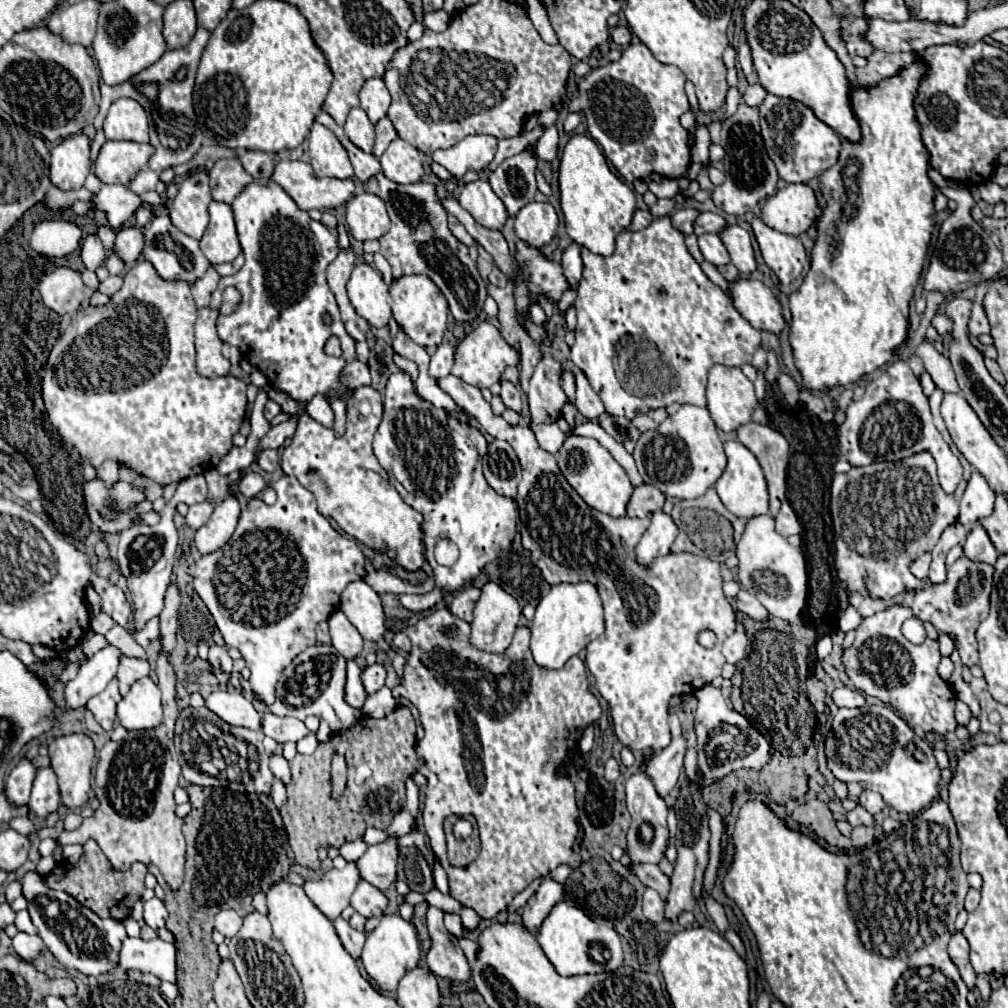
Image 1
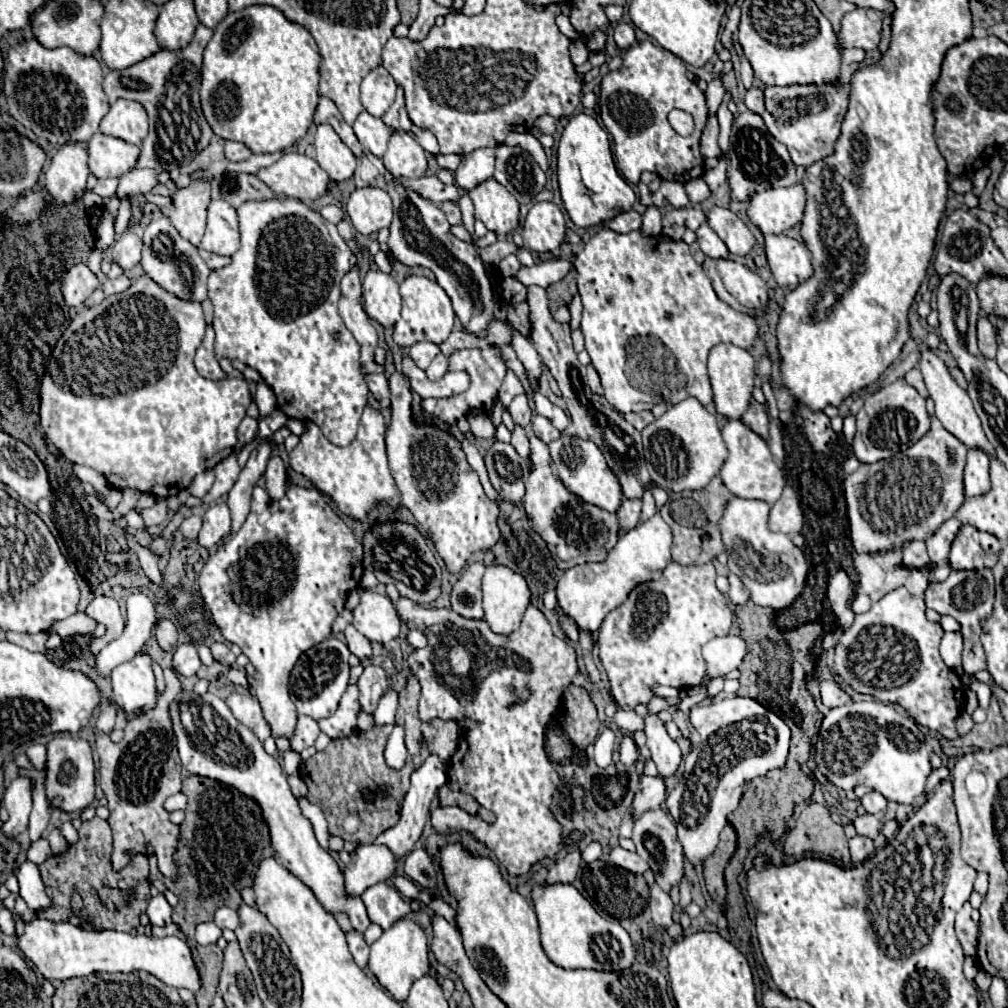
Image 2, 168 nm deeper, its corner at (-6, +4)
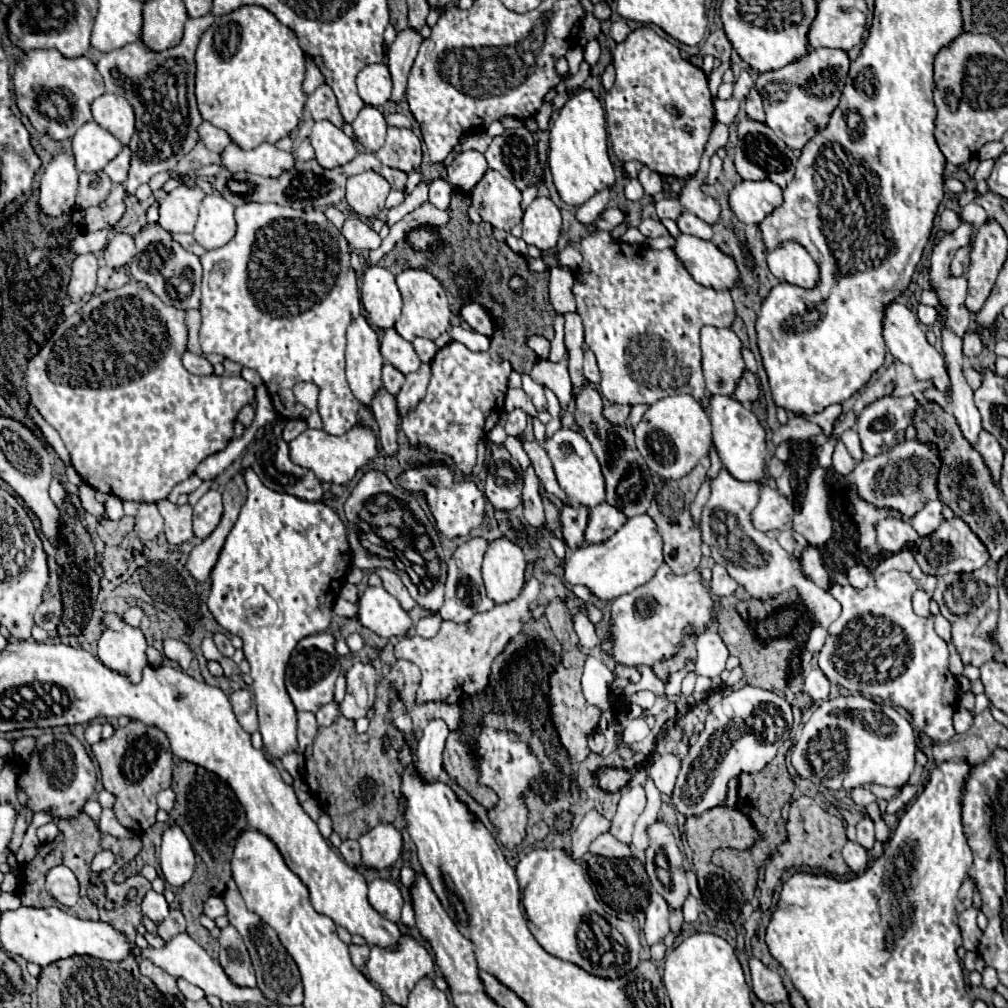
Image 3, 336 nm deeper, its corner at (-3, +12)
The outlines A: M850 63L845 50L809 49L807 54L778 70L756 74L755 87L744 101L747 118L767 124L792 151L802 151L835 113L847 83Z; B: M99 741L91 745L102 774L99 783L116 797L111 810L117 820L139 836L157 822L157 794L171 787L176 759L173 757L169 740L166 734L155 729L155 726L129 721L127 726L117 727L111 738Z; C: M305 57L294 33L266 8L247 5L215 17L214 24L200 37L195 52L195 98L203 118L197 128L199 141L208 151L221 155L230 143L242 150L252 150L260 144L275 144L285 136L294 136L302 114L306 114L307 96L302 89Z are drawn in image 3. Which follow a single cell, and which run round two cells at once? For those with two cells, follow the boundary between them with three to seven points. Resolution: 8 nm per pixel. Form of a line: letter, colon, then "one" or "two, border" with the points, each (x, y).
A: two, border (755, 87), (762, 101), (765, 122)
B: one
C: two, border (203, 121), (209, 121), (219, 127), (232, 142)

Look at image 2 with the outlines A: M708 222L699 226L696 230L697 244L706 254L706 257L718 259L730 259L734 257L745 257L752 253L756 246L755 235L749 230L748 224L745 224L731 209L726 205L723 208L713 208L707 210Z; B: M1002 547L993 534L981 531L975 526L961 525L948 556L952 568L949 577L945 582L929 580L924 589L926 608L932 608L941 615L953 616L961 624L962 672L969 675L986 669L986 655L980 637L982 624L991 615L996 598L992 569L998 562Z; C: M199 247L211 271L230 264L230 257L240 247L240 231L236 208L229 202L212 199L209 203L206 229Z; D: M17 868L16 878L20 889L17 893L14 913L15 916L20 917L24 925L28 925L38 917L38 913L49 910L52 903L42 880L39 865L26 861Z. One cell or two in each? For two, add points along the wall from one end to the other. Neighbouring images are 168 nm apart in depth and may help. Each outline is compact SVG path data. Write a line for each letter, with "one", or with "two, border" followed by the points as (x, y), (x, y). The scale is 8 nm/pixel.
A: two, border (706, 222), (726, 245), (731, 255)
B: two, border (951, 569), (971, 569), (991, 569)
C: two, border (200, 249), (215, 253), (229, 257)
D: two, border (17, 896), (26, 905), (37, 913)

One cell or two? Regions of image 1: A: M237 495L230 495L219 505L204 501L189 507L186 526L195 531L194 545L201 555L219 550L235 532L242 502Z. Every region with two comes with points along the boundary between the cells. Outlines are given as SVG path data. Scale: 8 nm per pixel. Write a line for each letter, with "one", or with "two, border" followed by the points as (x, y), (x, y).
A: two, border (216, 505), (210, 516), (196, 531)

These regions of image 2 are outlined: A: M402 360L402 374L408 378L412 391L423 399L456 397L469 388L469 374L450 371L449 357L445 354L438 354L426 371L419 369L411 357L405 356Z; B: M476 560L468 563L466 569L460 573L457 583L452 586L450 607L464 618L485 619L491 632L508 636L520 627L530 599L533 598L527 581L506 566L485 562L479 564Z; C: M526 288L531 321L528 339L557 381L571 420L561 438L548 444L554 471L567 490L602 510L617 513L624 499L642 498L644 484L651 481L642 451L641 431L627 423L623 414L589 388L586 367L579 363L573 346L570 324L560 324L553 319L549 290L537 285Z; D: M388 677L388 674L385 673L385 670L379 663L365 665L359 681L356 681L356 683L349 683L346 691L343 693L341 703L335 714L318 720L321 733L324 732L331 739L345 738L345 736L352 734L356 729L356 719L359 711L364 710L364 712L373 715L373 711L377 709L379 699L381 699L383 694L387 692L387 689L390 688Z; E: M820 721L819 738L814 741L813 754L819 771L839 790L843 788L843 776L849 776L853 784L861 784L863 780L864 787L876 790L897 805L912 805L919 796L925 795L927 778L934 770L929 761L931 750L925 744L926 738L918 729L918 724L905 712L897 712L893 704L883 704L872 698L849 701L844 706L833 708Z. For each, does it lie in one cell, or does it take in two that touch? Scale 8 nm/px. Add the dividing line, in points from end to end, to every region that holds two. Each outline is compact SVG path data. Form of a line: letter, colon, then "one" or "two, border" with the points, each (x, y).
A: two, border (426, 371), (426, 375), (433, 380), (449, 371)
B: two, border (486, 564), (481, 578), (481, 606), (484, 618)
C: two, border (563, 432), (590, 439), (594, 443), (603, 454), (610, 469), (616, 475), (624, 498)
D: two, border (356, 682), (358, 700), (362, 709)
E: one

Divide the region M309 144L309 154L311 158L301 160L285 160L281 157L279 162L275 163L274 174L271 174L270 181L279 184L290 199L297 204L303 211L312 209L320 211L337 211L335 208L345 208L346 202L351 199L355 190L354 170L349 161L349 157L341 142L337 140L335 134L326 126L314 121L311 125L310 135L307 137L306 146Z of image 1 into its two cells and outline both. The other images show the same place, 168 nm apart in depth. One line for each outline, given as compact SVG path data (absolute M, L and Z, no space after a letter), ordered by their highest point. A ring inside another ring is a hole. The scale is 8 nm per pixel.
M314 121L306 146L308 144L309 154L311 154L308 160L315 175L339 180L354 177L353 166L349 161L347 151L329 128Z
M281 157L280 161L275 163L274 174L271 174L269 180L279 184L289 194L290 199L303 211L315 209L335 212L337 211L335 208L339 208L339 206L343 209L346 202L354 196L355 190L355 183L352 179L339 180L315 175L315 171L307 159L305 162L301 162L301 160L291 162L291 160L285 160L285 157Z

